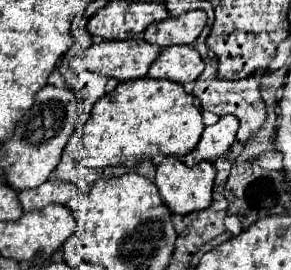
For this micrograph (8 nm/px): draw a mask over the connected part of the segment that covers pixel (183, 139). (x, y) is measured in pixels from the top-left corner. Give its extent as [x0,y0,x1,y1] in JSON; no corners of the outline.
[82,78,204,168]

